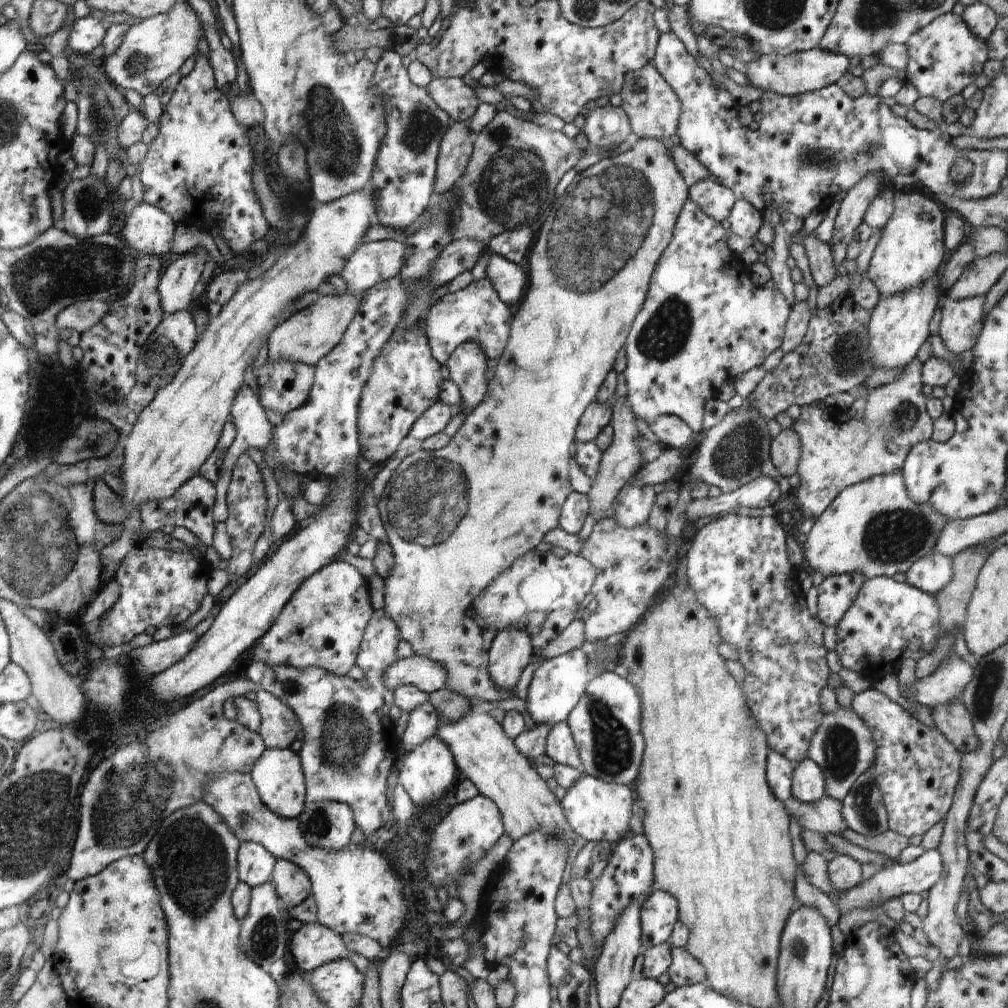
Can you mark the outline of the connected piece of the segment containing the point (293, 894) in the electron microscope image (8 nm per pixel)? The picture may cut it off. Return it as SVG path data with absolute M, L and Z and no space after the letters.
M280 859L275 864L274 882L281 903L286 910L292 910L311 895L310 878L292 862Z

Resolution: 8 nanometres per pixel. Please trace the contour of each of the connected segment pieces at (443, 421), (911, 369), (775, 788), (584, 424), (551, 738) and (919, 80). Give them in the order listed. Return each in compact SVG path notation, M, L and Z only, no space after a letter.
M442 401L432 404L432 407L428 408L415 424L414 430L410 433L411 438L424 441L430 436L439 435L445 430L454 413L455 410L448 404L442 404Z
M916 358L904 367L904 372L898 380L878 388L864 388L861 386L855 393L854 404L847 410L848 420L854 420L858 428L862 428L864 438L828 438L816 434L812 440L812 428L826 432L828 424L828 407L822 403L820 406L805 405L800 412L800 418L794 421L791 428L798 432L800 438L800 462L796 474L800 476L800 484L794 491L798 509L804 519L817 520L836 496L848 486L869 480L882 474L894 474L902 470L902 466L912 449L920 442L931 440L934 421L927 414L926 402L922 389L923 363Z
M771 751L768 754L766 766L766 780L774 796L782 803L792 798L792 776L795 766L778 752Z
M596 401L592 402L586 412L580 416L580 424L576 428L575 442L595 441L598 434L611 422L612 407L609 402L600 406Z
M560 722L551 728L546 740L545 754L550 756L554 763L570 766L584 774L584 764L578 755L572 730L566 722Z
M953 12L932 20L926 28L912 34L905 46L910 50L906 64L908 83L918 90L920 97L932 96L943 103L973 84L989 60L986 41L976 38L964 18Z

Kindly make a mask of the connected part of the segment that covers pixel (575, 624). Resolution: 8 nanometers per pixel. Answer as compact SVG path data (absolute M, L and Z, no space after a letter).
M574 620L567 628L558 636L554 638L546 648L534 652L533 661L540 662L540 660L546 661L550 658L572 652L576 648L584 649L583 644L586 640L586 634L584 634L585 621Z

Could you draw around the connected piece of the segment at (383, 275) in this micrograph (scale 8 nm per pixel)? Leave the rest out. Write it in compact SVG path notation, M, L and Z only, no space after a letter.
M391 239L364 242L352 252L339 276L346 282L350 294L361 296L372 286L399 276L404 262L404 243Z

